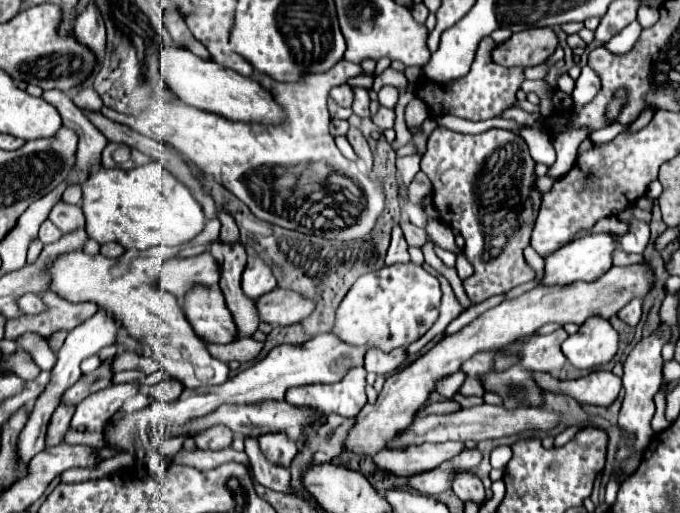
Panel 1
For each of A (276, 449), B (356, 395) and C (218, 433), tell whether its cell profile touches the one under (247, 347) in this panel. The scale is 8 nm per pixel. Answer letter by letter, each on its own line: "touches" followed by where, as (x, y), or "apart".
A: apart
B: apart
C: apart

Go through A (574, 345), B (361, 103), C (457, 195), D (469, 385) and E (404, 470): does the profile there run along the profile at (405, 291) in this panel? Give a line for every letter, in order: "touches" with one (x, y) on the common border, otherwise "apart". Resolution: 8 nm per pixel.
A: apart
B: apart
C: apart
D: apart
E: apart

